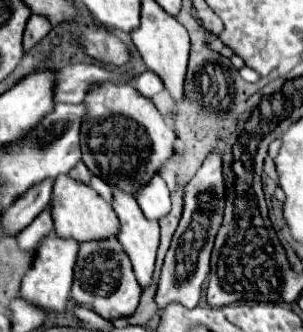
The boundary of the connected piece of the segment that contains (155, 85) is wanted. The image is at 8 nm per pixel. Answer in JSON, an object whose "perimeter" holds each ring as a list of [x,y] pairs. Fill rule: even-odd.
{"perimeter":[[[145,71],[145,73],[141,73],[141,75],[133,81],[133,87],[135,87],[139,93],[143,93],[145,97],[153,97],[153,95],[157,95],[157,93],[163,89],[163,83],[161,83],[161,79],[159,79],[153,71]]]}

